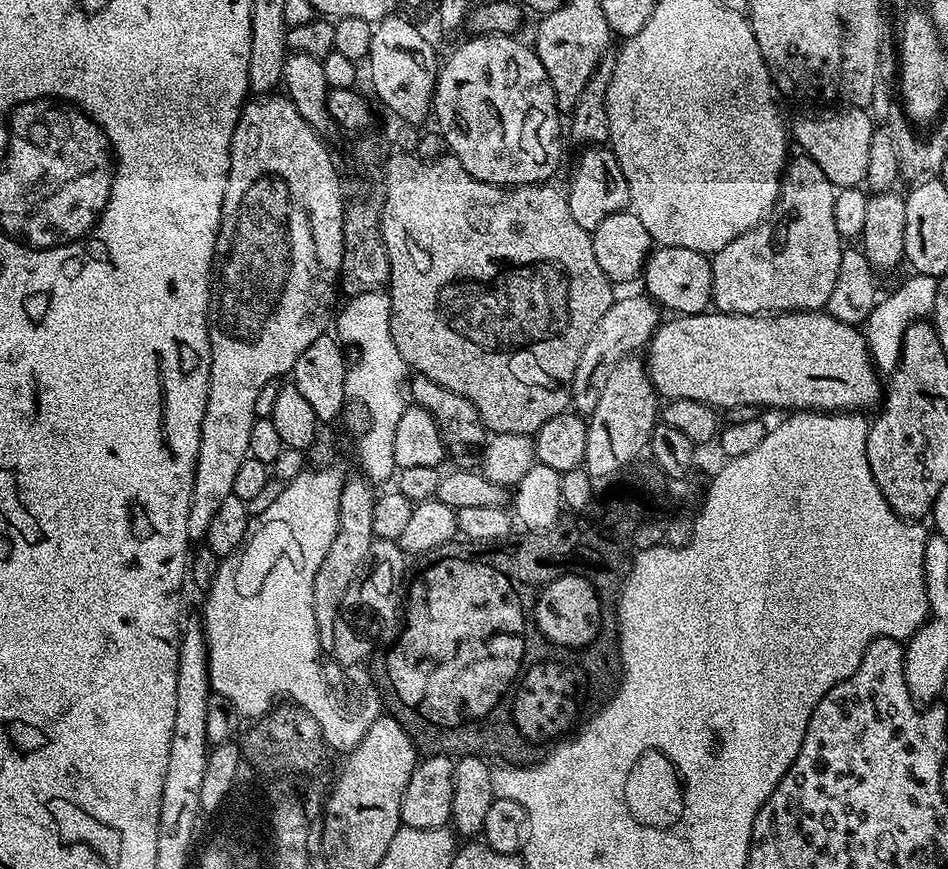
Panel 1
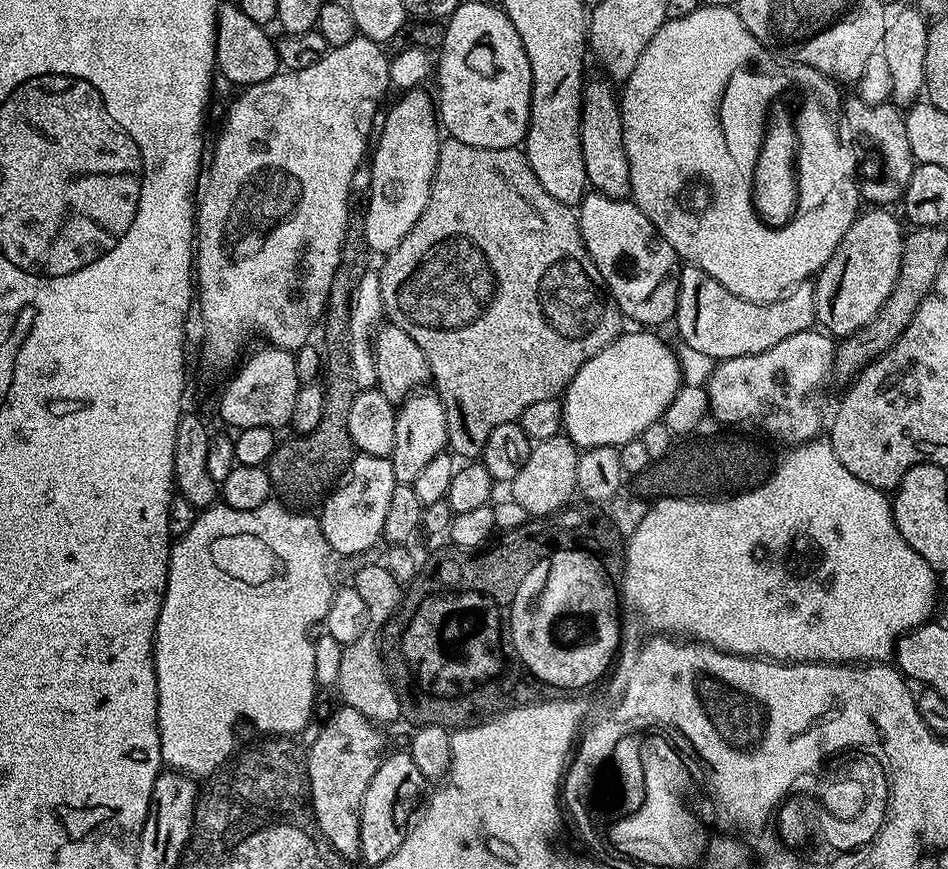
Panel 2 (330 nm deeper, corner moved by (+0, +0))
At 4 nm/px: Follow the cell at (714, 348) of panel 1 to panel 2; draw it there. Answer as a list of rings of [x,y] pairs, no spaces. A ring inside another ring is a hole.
[[[625,331],[613,344],[587,360],[562,393],[562,432],[577,449],[601,448],[607,444],[619,446],[639,438],[646,426],[663,417],[666,406],[678,394],[682,377],[675,354],[652,333],[655,331],[632,331],[636,332]]]

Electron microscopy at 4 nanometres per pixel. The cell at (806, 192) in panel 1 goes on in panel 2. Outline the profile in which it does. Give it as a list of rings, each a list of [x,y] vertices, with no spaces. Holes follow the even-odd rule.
[[[685,263],[680,270],[675,324],[681,338],[698,355],[709,356],[712,362],[762,354],[762,350],[778,346],[790,334],[807,332],[816,324],[816,294],[813,285],[805,282],[769,304],[746,302],[714,282],[710,274]]]

